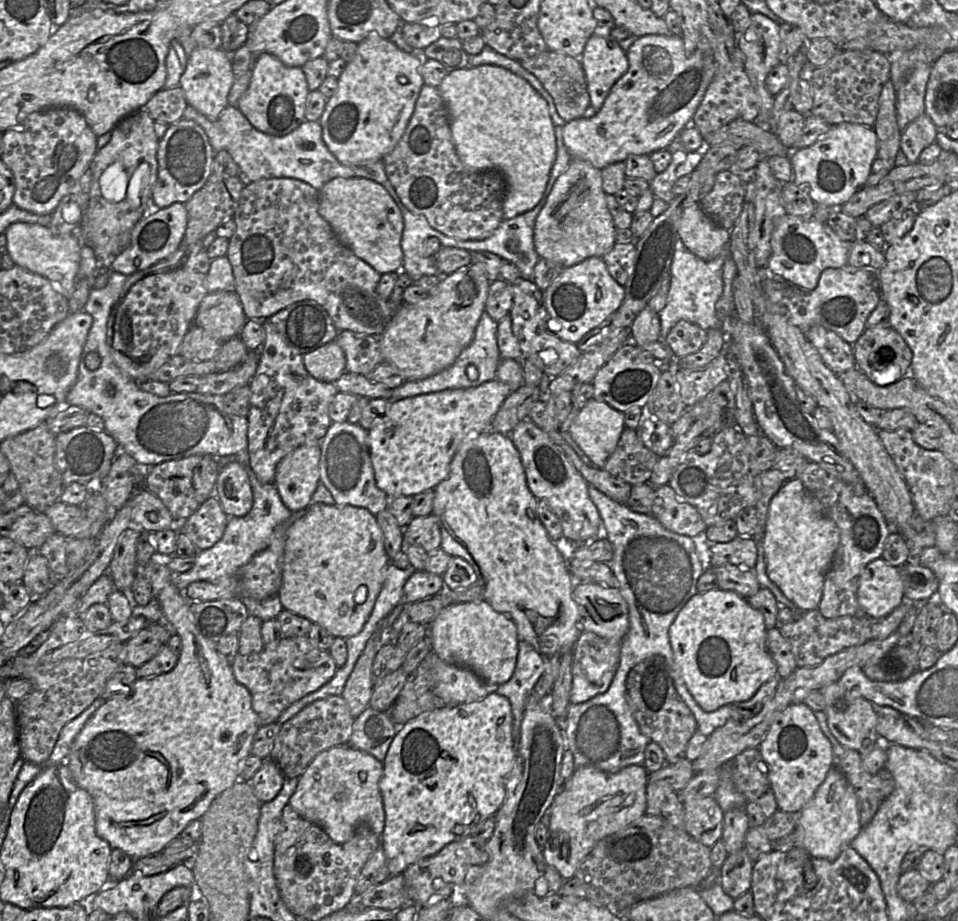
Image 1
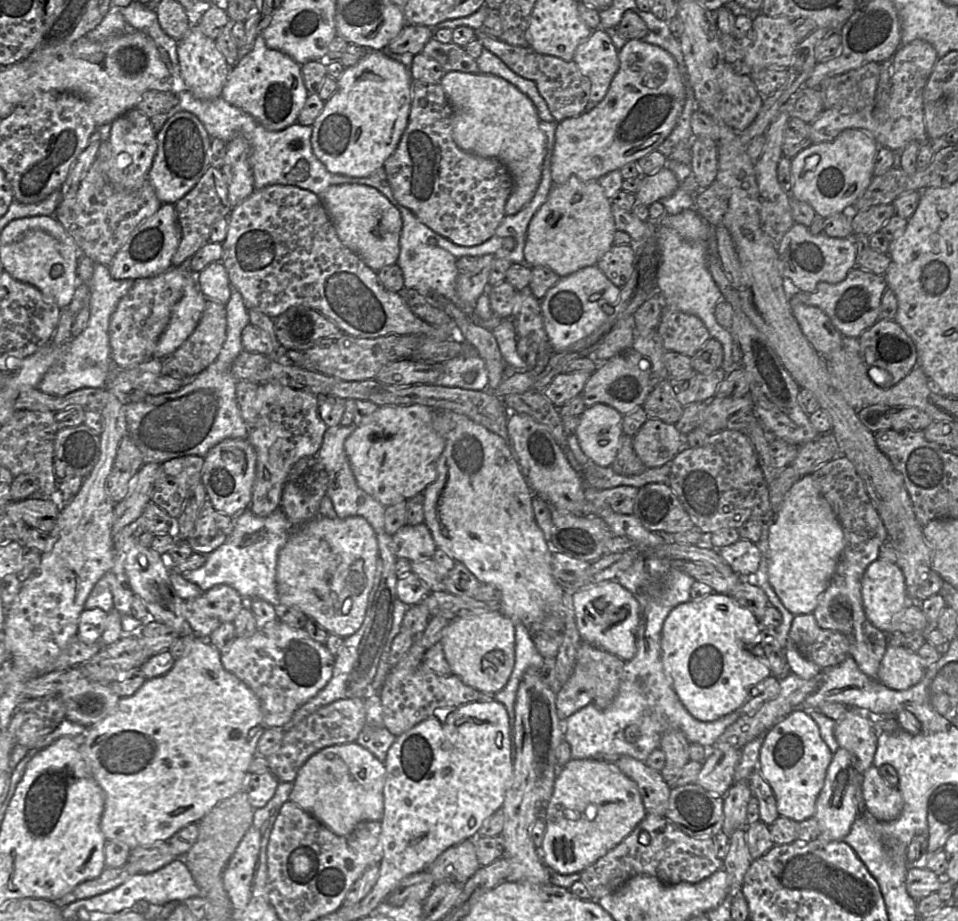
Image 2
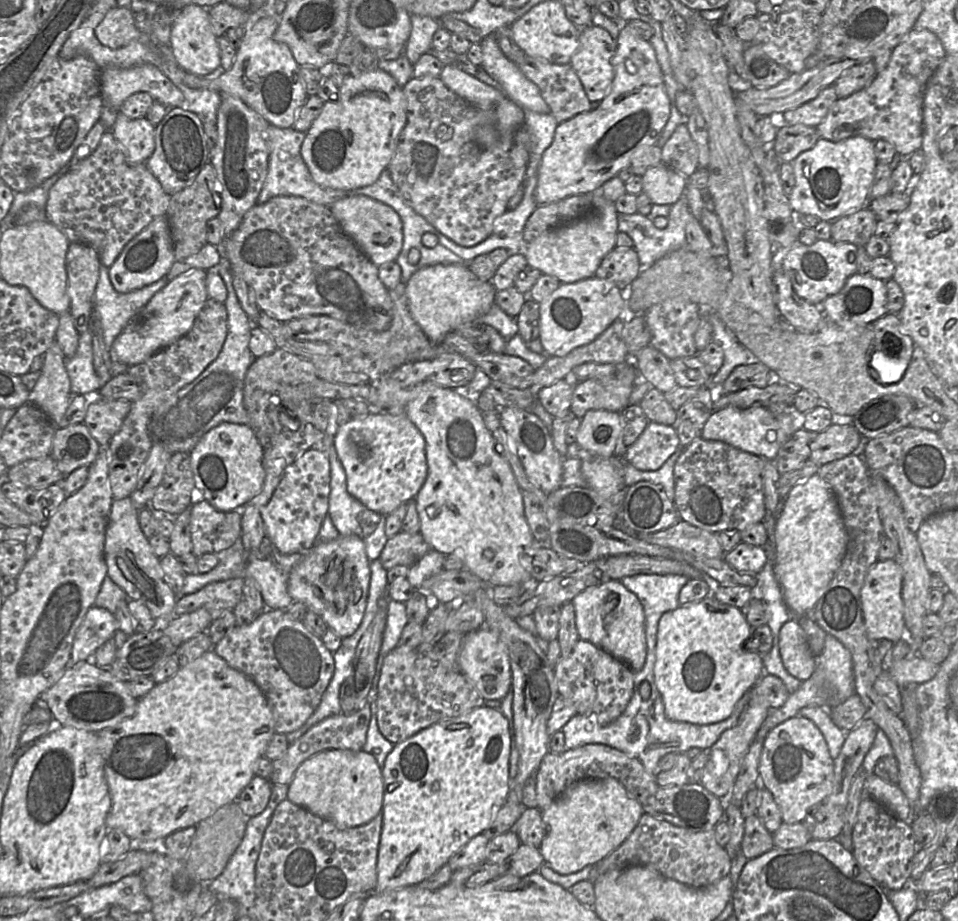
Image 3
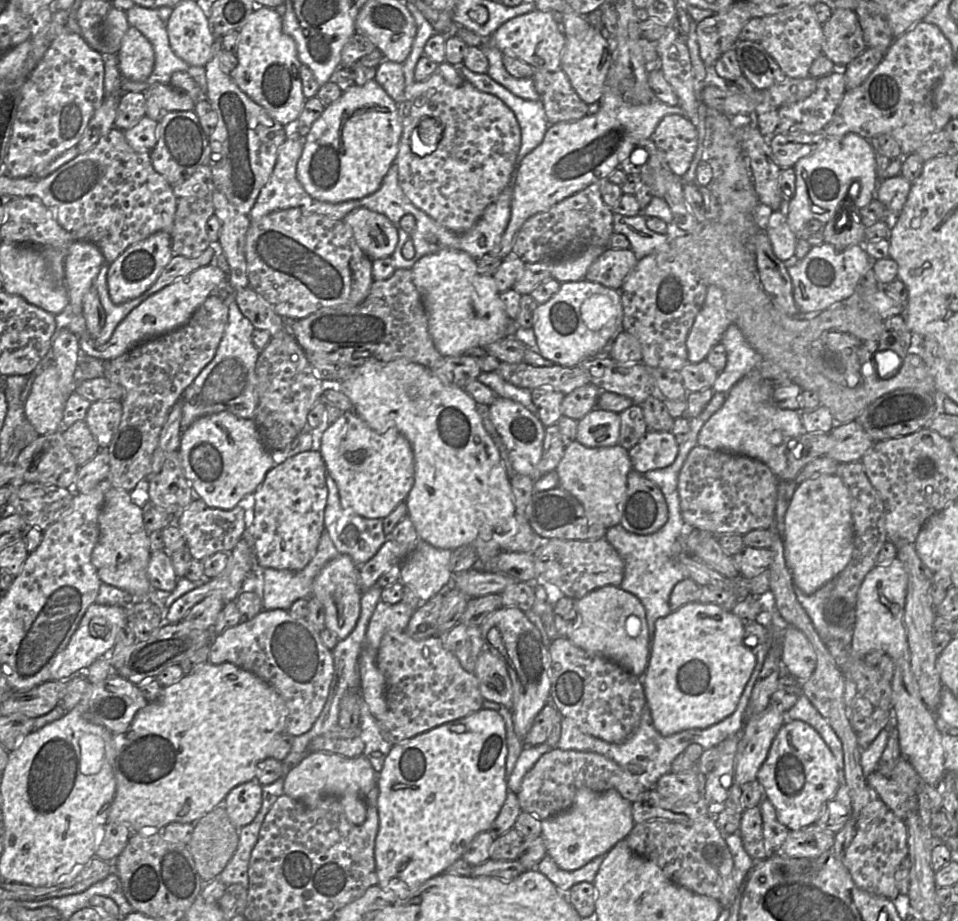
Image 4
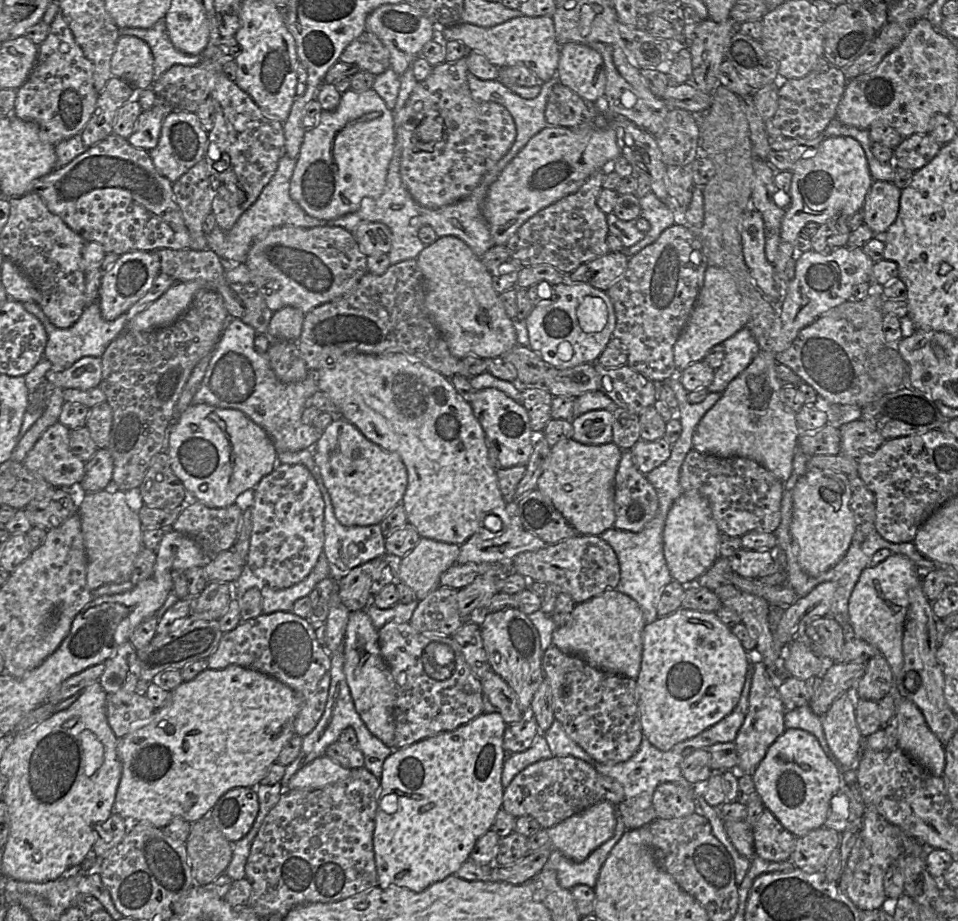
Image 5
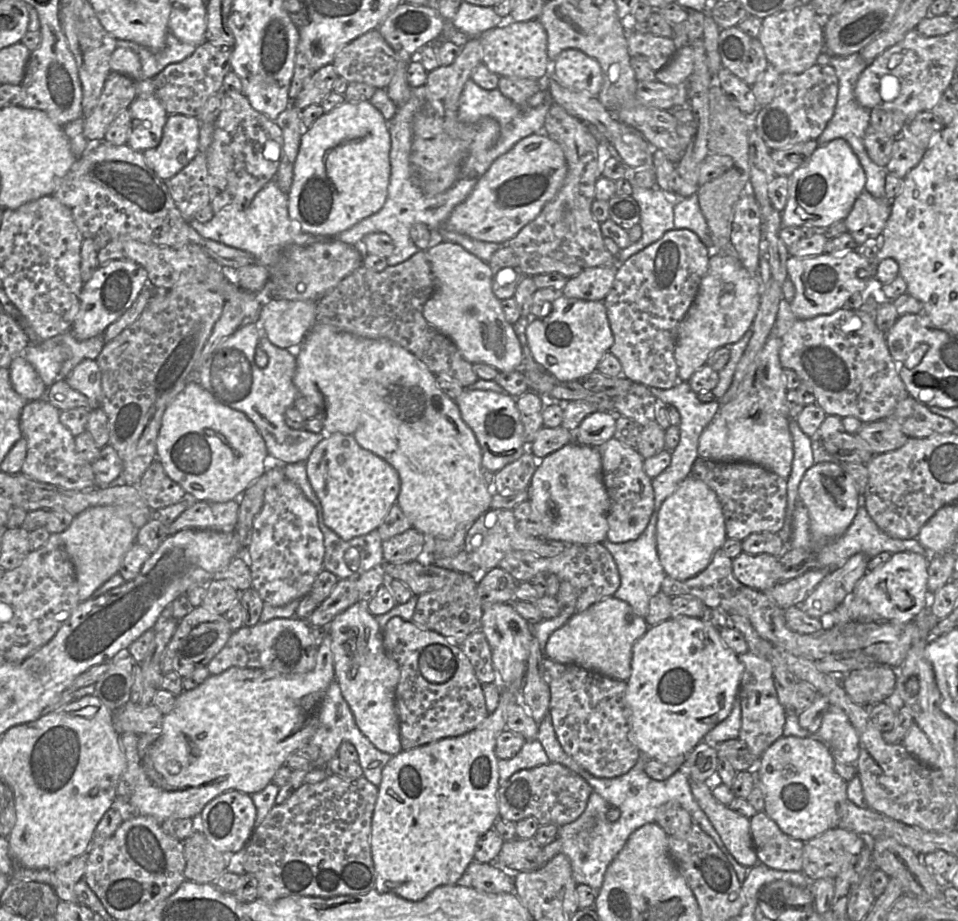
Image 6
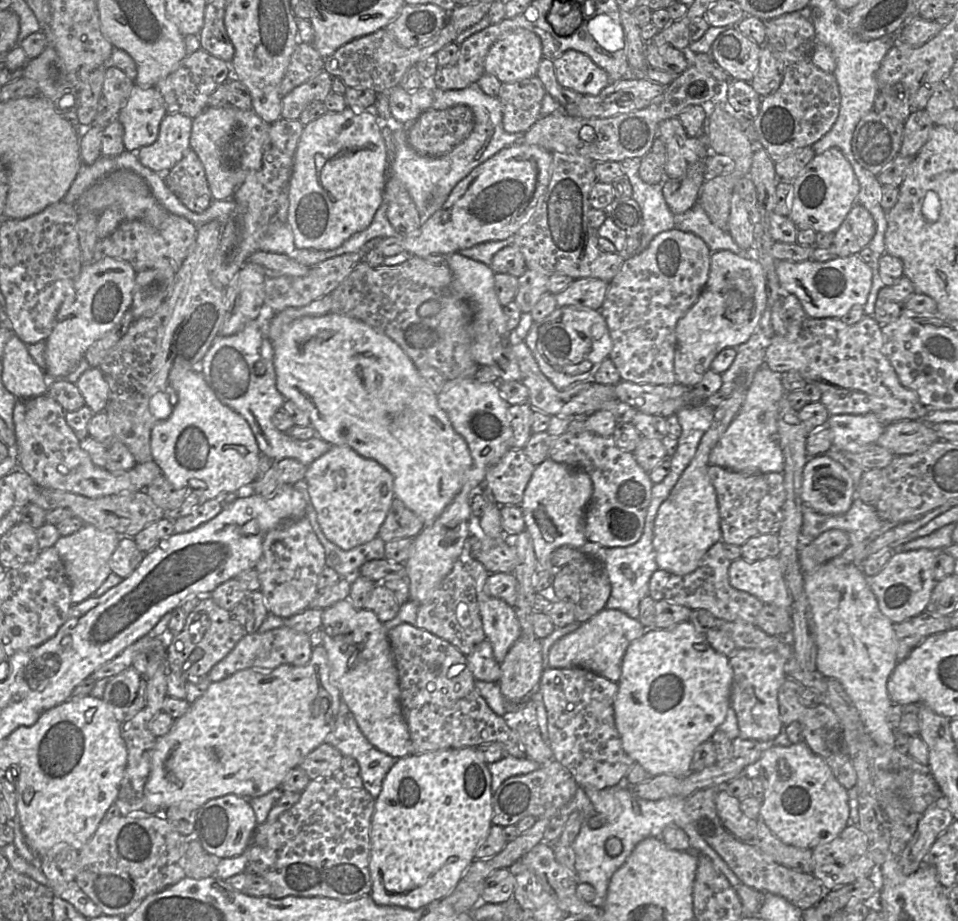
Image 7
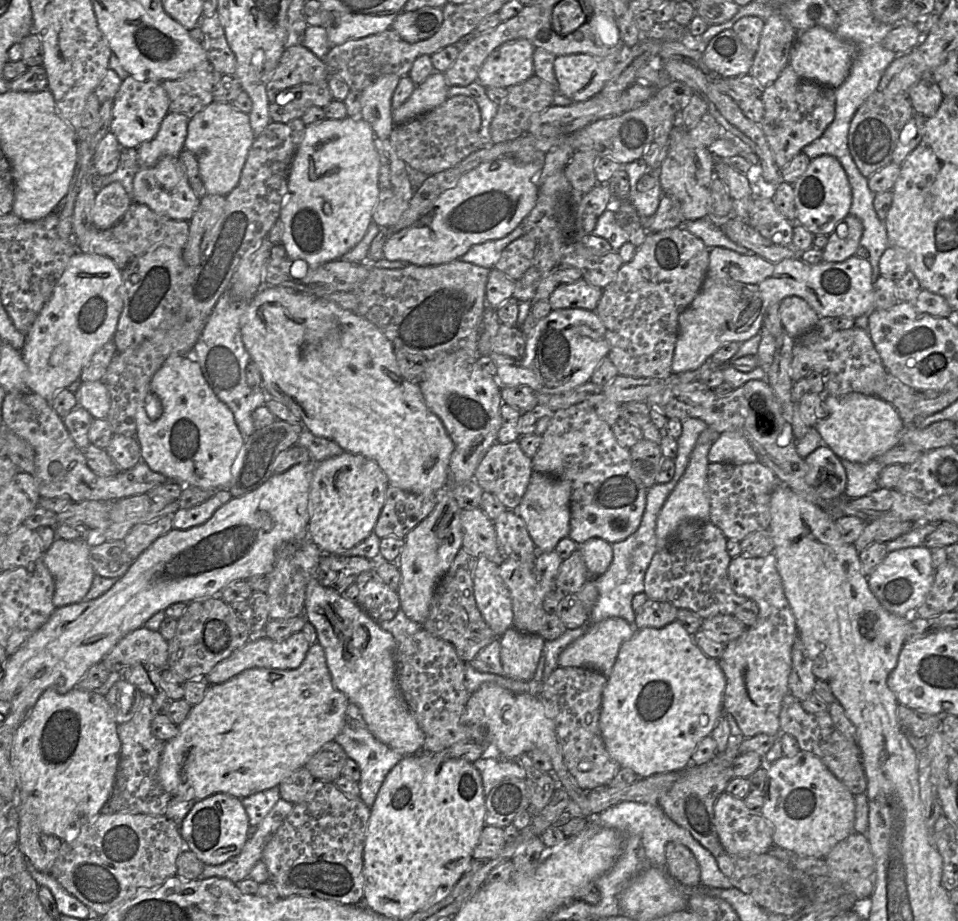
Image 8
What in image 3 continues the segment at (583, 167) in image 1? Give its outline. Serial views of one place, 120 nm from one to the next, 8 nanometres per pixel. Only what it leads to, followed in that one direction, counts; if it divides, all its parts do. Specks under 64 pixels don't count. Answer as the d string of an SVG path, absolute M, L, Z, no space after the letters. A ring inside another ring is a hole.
M601 189L592 193L592 209L583 217L547 230L525 244L523 255L529 265L542 274L554 276L560 283L574 283L593 277L602 258L616 247L617 211Z

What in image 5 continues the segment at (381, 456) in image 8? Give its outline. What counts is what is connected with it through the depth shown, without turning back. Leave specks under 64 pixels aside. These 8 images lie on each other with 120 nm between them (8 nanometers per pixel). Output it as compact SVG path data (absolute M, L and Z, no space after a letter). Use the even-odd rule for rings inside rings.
M403 353L368 355L368 354L349 354L341 359L330 363L326 368L317 372L318 390L326 393L339 409L342 418L352 423L368 440L379 445L383 449L397 453L402 459L407 469L408 483L402 498L407 521L419 533L422 538L429 538L450 544L462 545L482 525L485 516L494 508L504 507L506 500L500 492L498 486L497 472L492 466L488 455L484 431L474 416L471 405L465 401L454 389L450 379L444 377L433 369L430 369L419 359L405 355Z

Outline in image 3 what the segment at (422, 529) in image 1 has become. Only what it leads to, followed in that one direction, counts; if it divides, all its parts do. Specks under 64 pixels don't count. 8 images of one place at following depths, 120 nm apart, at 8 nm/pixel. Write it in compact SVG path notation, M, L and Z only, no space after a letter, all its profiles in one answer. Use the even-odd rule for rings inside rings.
M400 530L387 539L378 559L386 570L396 565L411 566L431 549L420 532L409 534Z

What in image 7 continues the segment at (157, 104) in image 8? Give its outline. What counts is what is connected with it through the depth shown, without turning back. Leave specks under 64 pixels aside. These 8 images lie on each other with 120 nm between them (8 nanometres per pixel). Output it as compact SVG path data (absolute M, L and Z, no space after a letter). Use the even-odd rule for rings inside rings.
M135 84L126 105L117 116L124 128L125 150L139 150L153 144L166 114L164 98L156 86L142 88Z

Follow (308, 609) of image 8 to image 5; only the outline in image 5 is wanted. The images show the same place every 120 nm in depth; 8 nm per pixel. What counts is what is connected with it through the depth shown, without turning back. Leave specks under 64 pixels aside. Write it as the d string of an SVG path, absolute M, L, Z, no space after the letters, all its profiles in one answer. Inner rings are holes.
M365 610L349 614L344 634L344 673L356 711L368 730L386 746L395 748L394 706L396 687L391 671L382 657L377 630Z

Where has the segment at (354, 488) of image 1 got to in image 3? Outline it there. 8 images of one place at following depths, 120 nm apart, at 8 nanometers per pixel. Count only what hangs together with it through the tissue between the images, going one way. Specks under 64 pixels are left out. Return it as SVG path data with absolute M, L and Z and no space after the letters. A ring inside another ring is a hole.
M337 428L327 429L319 446L312 448L321 449L330 463L330 493L328 500L328 514L323 519L317 536L318 542L332 541L342 536L357 535L365 544L365 551L369 561L378 559L384 548L388 537L385 534L386 516L368 509L359 500L351 496L347 491L345 470L338 459L334 447L334 435Z

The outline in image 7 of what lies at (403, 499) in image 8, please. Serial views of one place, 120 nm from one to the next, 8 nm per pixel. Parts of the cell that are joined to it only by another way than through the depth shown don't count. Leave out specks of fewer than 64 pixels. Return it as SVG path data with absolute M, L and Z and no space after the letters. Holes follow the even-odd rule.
M394 497L387 516L378 531L384 542L400 538L414 538L425 527L425 523L399 498Z

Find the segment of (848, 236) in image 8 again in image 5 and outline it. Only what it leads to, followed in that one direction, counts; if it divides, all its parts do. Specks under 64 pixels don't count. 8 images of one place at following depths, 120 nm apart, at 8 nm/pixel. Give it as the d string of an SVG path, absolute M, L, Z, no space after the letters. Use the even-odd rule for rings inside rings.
M874 181L869 189L862 213L876 236L884 235L897 219L902 190L893 181Z

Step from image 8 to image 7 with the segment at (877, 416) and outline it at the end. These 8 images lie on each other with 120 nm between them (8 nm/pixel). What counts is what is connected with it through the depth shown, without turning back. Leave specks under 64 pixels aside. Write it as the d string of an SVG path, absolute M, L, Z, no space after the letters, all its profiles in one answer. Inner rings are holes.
M871 413L830 415L826 426L832 433L832 447L842 452L857 451L867 444L876 443L885 428L885 425Z

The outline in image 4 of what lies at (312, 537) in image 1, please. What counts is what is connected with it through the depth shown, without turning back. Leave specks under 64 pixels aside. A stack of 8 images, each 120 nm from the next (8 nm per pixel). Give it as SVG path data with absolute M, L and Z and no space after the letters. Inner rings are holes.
M339 554L329 561L314 579L312 596L323 604L325 626L334 632L339 640L345 639L358 621L362 593L359 586L359 566L346 554Z

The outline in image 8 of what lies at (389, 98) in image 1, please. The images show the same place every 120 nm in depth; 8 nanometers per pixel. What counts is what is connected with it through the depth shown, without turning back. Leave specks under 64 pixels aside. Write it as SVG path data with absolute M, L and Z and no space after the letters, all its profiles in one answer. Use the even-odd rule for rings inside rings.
M359 116L325 118L305 127L290 167L287 196L279 217L283 223L281 244L287 258L303 260L316 267L340 259L362 240L372 222L373 209L379 195L379 157L374 138L369 123Z

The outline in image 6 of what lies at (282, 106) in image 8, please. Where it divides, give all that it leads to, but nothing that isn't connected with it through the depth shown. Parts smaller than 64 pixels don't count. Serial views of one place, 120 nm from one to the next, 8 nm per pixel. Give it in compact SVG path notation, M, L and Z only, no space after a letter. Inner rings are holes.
M332 64L321 67L305 82L292 104L300 111L312 104L321 104L333 90L333 84L338 77Z

